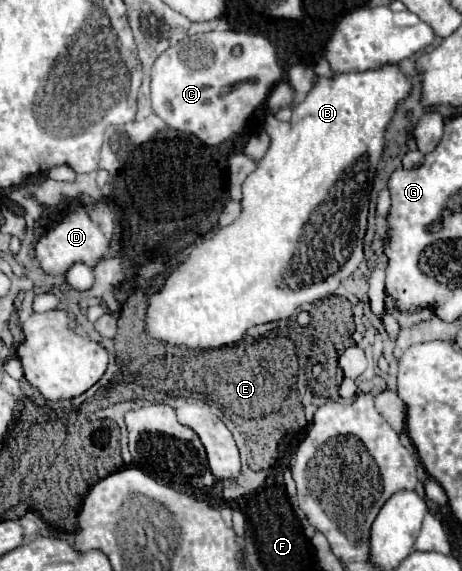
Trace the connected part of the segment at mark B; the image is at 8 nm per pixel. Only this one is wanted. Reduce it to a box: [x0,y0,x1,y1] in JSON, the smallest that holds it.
[146,64,412,348]

